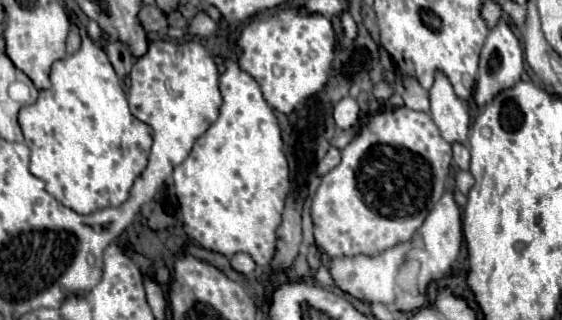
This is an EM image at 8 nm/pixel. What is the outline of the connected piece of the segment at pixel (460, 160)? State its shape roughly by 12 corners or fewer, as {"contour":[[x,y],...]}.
{"contour":[[454,143],[454,163],[468,169],[470,151],[462,143]]}

